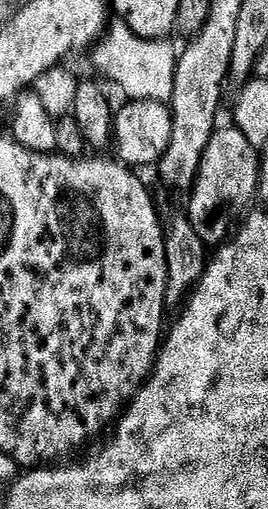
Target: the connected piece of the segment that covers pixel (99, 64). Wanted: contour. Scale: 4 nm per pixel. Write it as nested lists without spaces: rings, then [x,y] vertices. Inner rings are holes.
[[[120,20],[113,25],[111,23],[101,40],[95,43],[93,50],[95,66],[129,99],[160,100],[165,97],[166,89],[171,87],[173,52],[168,50],[163,41],[146,40],[134,35],[125,21]]]

